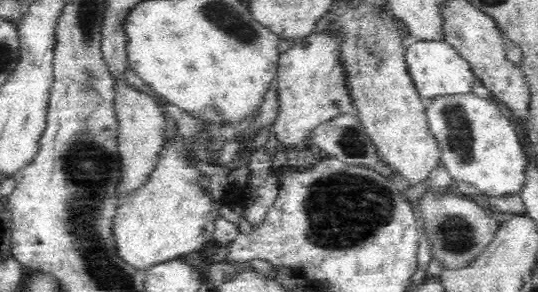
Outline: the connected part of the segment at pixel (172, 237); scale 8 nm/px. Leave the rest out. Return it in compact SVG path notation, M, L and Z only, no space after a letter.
M179 136L167 141L149 182L118 200L111 220L111 236L117 257L133 269L146 272L177 256L197 252L213 239L215 217L211 213L211 201L196 184L201 171L182 158L188 151L181 141Z

